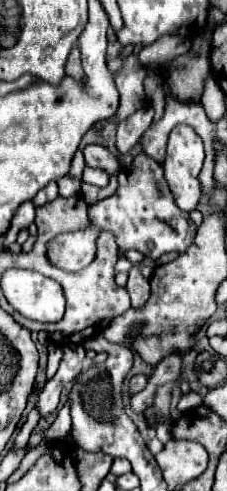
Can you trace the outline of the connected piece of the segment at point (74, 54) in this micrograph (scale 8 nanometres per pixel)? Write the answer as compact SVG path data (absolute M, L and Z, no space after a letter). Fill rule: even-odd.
M78 46L72 49L65 66L65 73L80 82L84 79L84 71L82 70L80 53L78 52L80 52Z

